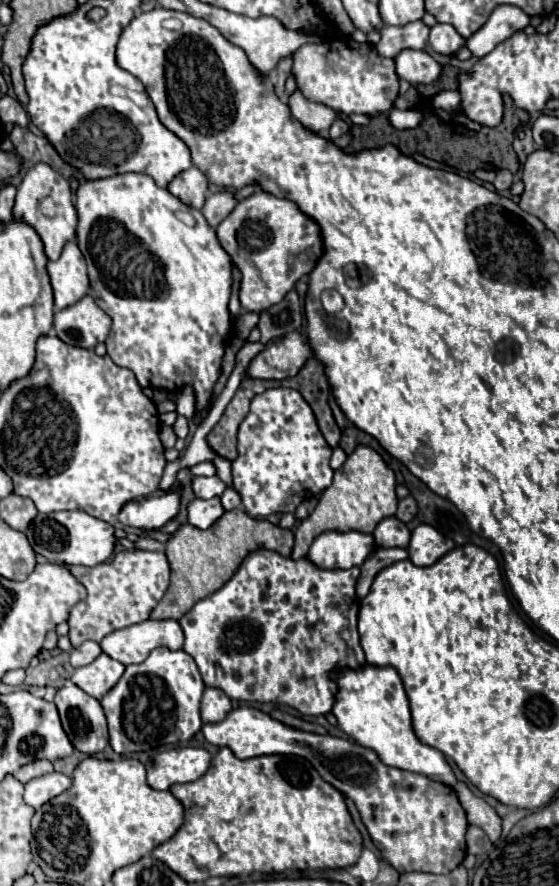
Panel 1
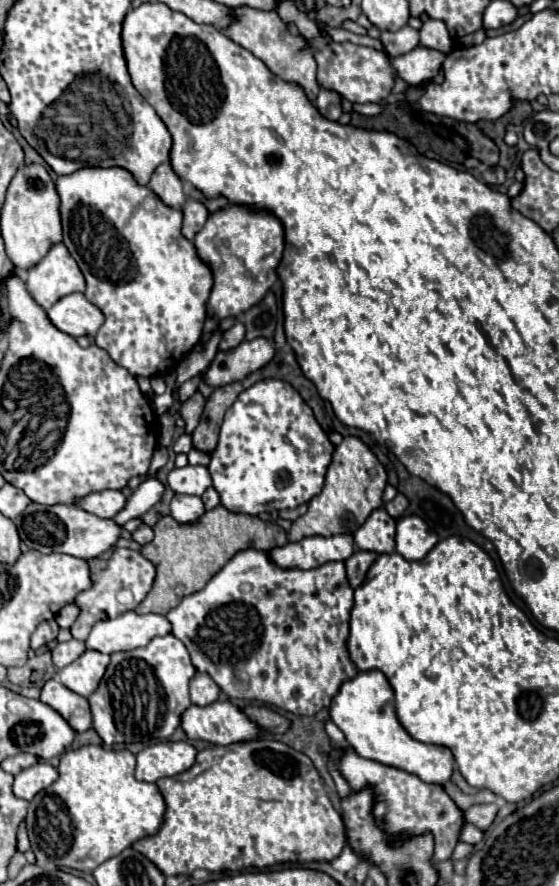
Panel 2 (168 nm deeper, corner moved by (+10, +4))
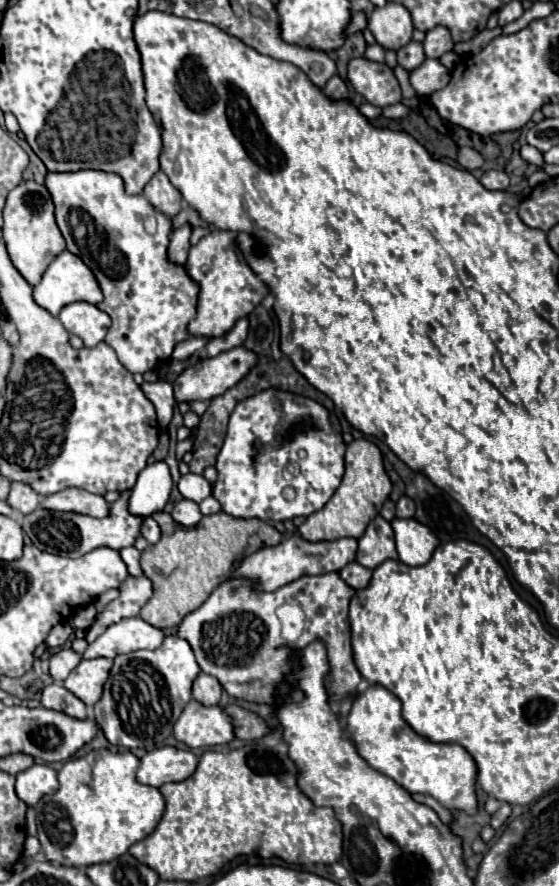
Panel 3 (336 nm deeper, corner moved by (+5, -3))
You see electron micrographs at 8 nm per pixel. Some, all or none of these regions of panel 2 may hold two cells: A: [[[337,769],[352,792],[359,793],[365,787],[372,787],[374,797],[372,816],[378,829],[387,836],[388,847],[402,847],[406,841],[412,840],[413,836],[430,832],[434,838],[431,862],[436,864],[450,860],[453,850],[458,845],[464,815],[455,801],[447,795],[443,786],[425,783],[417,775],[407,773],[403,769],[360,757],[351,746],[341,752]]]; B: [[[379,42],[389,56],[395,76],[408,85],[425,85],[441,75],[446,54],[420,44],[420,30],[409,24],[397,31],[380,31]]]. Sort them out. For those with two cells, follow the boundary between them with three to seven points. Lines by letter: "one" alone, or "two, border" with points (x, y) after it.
A: one
B: two, border (420, 44), (400, 55), (390, 58)

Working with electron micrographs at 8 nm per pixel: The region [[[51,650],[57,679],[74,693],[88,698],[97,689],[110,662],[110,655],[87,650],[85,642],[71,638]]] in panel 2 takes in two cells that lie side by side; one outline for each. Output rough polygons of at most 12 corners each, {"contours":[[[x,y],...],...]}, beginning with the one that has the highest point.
{"contours":[[[74,638],[51,650],[56,670],[73,663],[87,650]],[[86,650],[57,670],[57,679],[88,698],[107,670],[110,655]]]}

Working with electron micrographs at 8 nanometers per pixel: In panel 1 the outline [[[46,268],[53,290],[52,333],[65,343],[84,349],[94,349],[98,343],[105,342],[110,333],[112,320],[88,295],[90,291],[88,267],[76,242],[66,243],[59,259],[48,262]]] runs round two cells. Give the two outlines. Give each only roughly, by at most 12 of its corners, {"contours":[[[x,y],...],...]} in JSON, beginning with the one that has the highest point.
{"contours":[[[75,241],[46,268],[54,310],[90,291],[88,267]],[[88,294],[54,310],[52,333],[94,349],[112,320]]]}

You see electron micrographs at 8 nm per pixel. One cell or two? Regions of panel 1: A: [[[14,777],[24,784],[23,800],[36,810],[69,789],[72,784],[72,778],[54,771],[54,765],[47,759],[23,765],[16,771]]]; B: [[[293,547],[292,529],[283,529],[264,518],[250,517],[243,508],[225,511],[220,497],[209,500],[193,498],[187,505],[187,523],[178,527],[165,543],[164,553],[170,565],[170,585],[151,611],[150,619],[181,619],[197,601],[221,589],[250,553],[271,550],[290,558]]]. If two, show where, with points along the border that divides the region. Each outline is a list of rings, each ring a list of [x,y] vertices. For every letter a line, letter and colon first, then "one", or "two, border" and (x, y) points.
A: two, border (53, 771), (31, 778), (24, 784)
B: two, border (225, 511), (217, 520), (204, 529), (197, 528), (187, 522)

